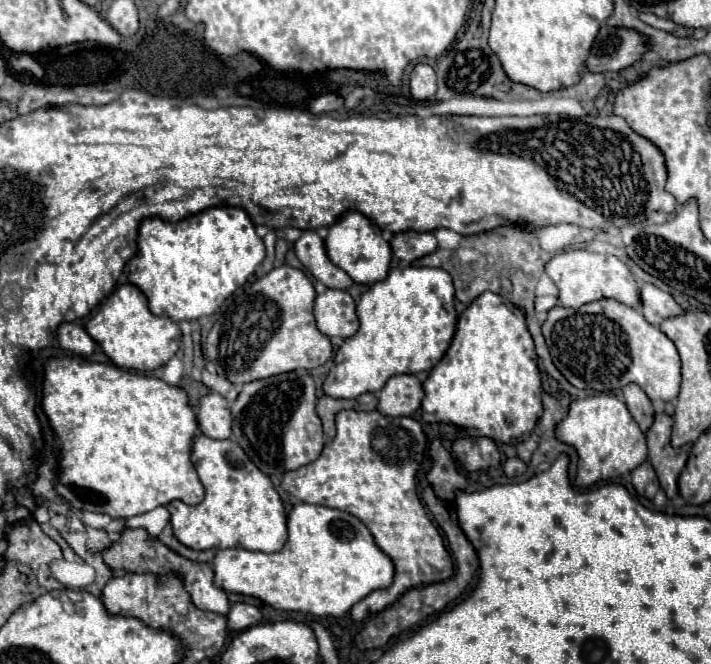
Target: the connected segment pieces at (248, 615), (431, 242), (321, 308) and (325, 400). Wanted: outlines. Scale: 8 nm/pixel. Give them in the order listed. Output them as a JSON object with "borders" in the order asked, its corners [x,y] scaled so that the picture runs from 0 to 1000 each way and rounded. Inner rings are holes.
{"borders":[[[[331,908],[319,926],[319,941],[328,950],[342,950],[350,947],[356,941],[361,941],[367,935],[367,920],[359,911],[347,911],[347,908]]],[[[567,348],[553,354],[550,360],[550,378],[558,384],[558,390],[567,390],[572,396],[592,390],[595,384],[603,384],[615,375],[615,360],[606,351],[586,351],[586,348]]],[[[460,435],[443,447],[446,492],[460,508],[494,508],[505,495],[496,447],[482,435]]],[[[454,595],[446,604],[446,625],[454,634],[454,652],[460,661],[471,658],[471,625],[482,616],[519,616],[525,613],[527,598],[522,595],[508,595],[505,601],[468,601]]]]}

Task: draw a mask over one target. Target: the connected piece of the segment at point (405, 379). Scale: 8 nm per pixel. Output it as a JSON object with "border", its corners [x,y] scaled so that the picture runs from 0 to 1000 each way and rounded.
{"border":[[[584,565],[550,568],[533,592],[533,622],[547,628],[581,625],[595,604],[595,583]]]}

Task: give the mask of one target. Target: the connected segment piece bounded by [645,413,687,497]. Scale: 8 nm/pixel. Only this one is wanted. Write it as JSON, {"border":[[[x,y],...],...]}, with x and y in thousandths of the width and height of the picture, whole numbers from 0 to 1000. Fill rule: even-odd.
{"border":[[[921,622],[921,634],[907,652],[913,694],[921,703],[927,727],[938,742],[938,748],[952,745],[952,718],[966,697],[966,682],[961,676],[944,673],[941,664],[944,643],[947,643],[947,631],[938,622]]]}

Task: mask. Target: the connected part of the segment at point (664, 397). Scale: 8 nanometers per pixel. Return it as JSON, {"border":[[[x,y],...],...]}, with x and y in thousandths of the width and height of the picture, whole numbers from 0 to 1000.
{"border":[[[842,450],[826,456],[814,465],[795,465],[781,459],[769,471],[769,483],[764,486],[764,508],[775,529],[781,553],[792,562],[792,568],[812,586],[834,586],[834,589],[862,589],[873,586],[885,577],[899,580],[916,604],[947,604],[952,601],[958,580],[958,538],[947,520],[947,514],[921,489],[913,489],[907,477],[865,450]]]}

